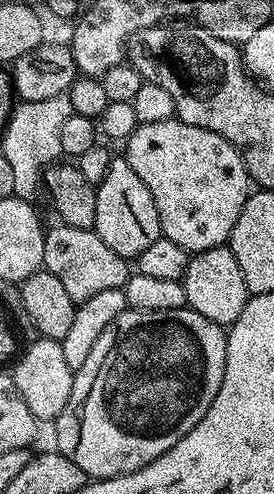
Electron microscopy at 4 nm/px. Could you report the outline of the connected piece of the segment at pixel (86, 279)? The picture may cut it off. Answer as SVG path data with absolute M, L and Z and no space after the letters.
M61 223L55 226L55 229L52 227L46 229L42 264L45 272L56 275L56 279L60 279L60 284L68 290L68 299L81 303L92 299L92 295L100 295L100 291L112 291L125 286L132 272L131 266L126 266L129 265L127 258L116 255L116 251L112 251L112 247L108 247L108 243L104 243L104 239L100 239L98 233L95 233L93 229L81 229Z

